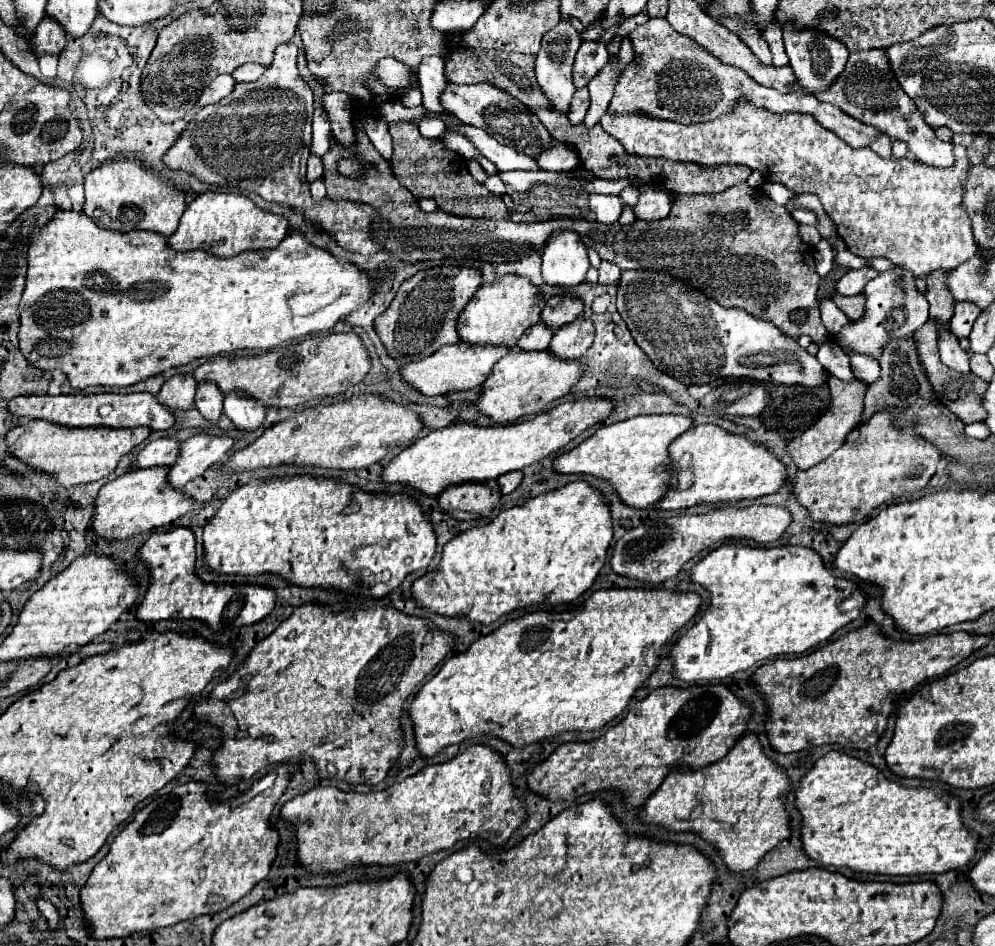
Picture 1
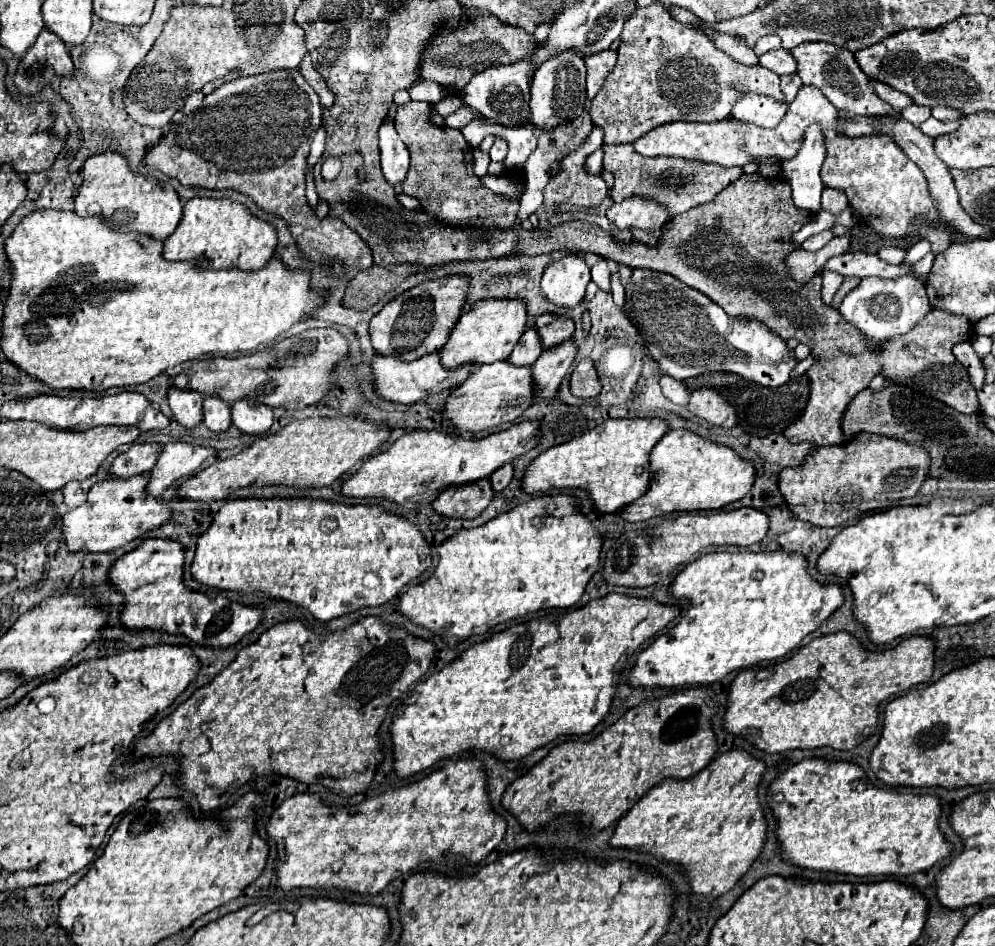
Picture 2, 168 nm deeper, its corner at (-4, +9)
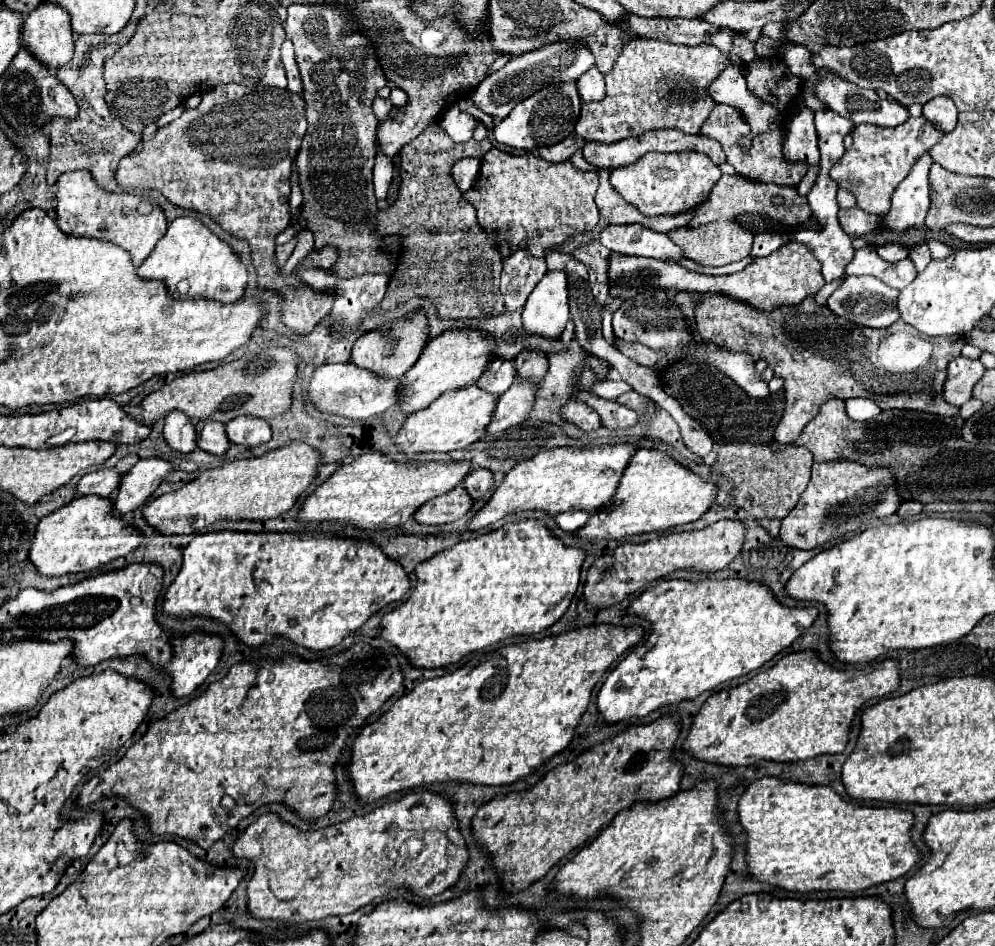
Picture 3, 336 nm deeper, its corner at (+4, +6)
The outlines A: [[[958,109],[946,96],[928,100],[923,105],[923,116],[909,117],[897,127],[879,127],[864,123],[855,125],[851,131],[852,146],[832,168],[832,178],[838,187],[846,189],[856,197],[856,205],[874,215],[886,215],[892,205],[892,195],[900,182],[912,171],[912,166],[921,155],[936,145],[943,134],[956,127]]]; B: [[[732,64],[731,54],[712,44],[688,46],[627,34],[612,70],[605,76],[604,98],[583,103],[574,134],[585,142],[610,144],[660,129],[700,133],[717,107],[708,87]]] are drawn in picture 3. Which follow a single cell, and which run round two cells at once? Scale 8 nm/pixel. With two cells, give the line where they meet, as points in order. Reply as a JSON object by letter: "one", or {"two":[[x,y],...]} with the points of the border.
{"A":{"two":[[922,116],[933,125],[943,133]]},"B":"one"}

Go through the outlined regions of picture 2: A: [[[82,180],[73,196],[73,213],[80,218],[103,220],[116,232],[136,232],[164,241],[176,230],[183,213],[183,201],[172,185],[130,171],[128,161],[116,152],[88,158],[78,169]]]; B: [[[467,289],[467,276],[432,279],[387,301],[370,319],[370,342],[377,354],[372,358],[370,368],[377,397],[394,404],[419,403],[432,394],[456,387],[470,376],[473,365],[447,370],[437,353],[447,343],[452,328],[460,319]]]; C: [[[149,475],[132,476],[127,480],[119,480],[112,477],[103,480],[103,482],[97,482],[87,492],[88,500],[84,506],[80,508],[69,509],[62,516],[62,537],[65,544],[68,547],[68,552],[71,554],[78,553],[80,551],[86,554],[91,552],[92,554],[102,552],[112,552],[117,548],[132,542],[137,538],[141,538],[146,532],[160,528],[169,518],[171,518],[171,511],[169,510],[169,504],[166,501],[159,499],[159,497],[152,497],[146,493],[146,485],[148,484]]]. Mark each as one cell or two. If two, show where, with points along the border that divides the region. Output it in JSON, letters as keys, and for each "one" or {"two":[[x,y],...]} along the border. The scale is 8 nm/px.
{"A":"one","B":{"two":[[436,352],[434,351],[411,361],[404,361],[396,355],[377,355]]},"C":"one"}

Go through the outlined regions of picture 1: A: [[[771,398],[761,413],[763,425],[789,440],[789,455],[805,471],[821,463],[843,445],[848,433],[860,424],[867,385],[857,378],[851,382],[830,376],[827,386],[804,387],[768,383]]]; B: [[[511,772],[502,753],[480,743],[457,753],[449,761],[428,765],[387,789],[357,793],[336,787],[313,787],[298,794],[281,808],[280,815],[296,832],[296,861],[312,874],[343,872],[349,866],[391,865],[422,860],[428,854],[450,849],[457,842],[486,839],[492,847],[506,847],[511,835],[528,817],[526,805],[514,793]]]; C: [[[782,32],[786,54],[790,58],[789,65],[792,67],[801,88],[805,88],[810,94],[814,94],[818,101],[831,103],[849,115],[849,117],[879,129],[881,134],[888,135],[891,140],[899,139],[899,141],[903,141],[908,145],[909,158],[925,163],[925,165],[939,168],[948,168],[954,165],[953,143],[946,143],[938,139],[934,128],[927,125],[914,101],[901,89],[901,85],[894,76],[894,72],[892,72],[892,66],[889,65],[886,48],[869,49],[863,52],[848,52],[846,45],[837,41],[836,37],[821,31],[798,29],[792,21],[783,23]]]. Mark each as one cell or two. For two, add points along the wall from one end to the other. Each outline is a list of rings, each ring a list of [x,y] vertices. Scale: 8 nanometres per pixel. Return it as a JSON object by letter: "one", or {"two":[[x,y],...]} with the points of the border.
{"A":{"two":[[827,385],[830,394],[830,404],[827,410],[808,428],[789,440]]},"B":"one","C":{"two":[[849,52],[845,65],[838,76],[823,91],[812,93]]}}

